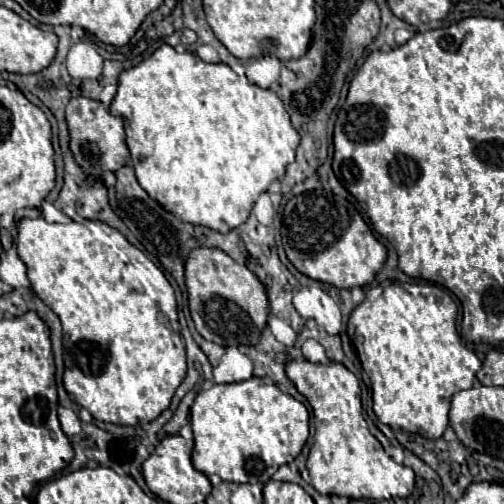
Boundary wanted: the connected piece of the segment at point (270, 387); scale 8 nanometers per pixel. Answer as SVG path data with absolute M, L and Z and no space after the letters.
M260 377L240 383L212 385L212 389L200 391L190 409L190 423L194 431L194 467L204 475L218 475L222 481L232 483L264 485L272 479L280 465L292 463L296 459L308 439L308 409L294 397L282 393L274 383L268 383Z

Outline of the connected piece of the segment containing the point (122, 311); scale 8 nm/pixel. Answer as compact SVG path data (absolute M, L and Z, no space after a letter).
M42 217L36 219L22 219L18 223L18 255L28 267L28 279L32 283L34 293L60 317L62 329L64 329L64 359L68 365L68 373L64 373L64 387L70 395L72 401L82 405L92 413L94 419L104 421L104 423L114 423L114 425L138 425L138 423L150 423L154 421L164 409L168 409L170 399L178 385L186 377L186 351L184 351L184 341L180 337L180 323L178 323L178 305L176 305L176 295L164 273L128 239L114 227L102 223L102 221L84 221L76 223L70 221L66 225L62 223L46 223Z

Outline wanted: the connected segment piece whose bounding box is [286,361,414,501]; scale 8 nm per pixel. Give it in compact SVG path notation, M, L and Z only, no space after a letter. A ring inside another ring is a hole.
M290 361L286 365L288 379L296 385L296 389L308 399L314 411L314 445L310 449L306 461L306 468L310 474L309 483L322 495L340 495L348 499L366 499L373 501L410 497L414 491L414 471L406 465L398 465L390 455L384 453L380 441L368 431L368 425L362 417L362 403L360 403L360 385L354 373L348 369L338 369L336 365L342 363L310 363L310 361Z

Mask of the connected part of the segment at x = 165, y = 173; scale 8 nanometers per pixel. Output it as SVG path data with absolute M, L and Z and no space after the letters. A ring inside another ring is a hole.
M162 45L158 47L148 59L144 59L140 65L132 67L132 69L126 69L120 73L120 83L118 83L118 93L110 105L110 113L114 115L120 115L124 119L124 129L126 129L126 145L130 149L130 157L132 157L132 165L134 165L134 171L136 171L136 177L138 177L138 183L140 187L154 199L158 201L166 211L174 213L180 221L186 221L186 223L192 223L192 225L204 225L204 227L210 227L218 233L228 233L230 229L246 223L256 199L268 191L270 183L284 177L284 171L286 171L286 165L290 161L294 161L294 153L296 153L296 147L298 147L298 131L292 127L290 123L290 115L286 113L282 101L278 99L278 95L270 89L262 89L254 83L250 83L244 75L236 75L232 71L230 65L226 63L204 63L196 53L190 53L190 51L184 51L184 53L178 53L174 47L170 45Z

